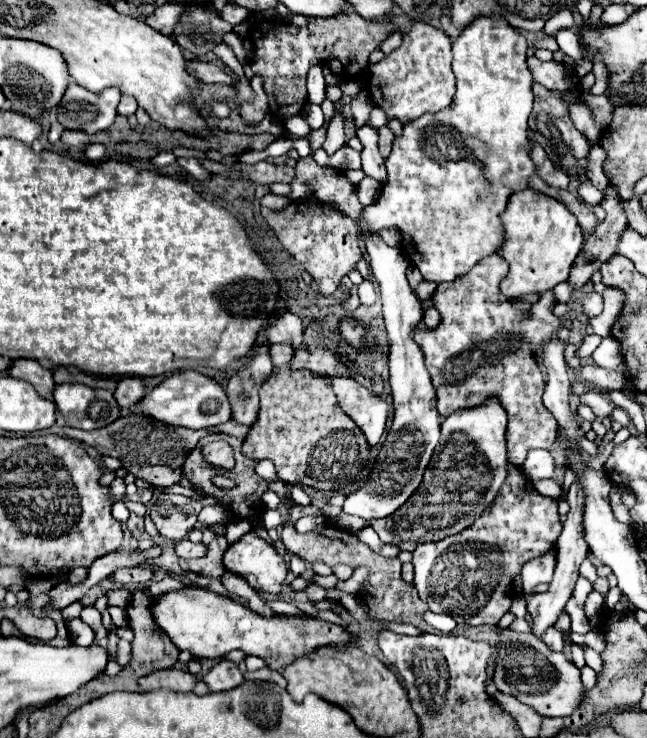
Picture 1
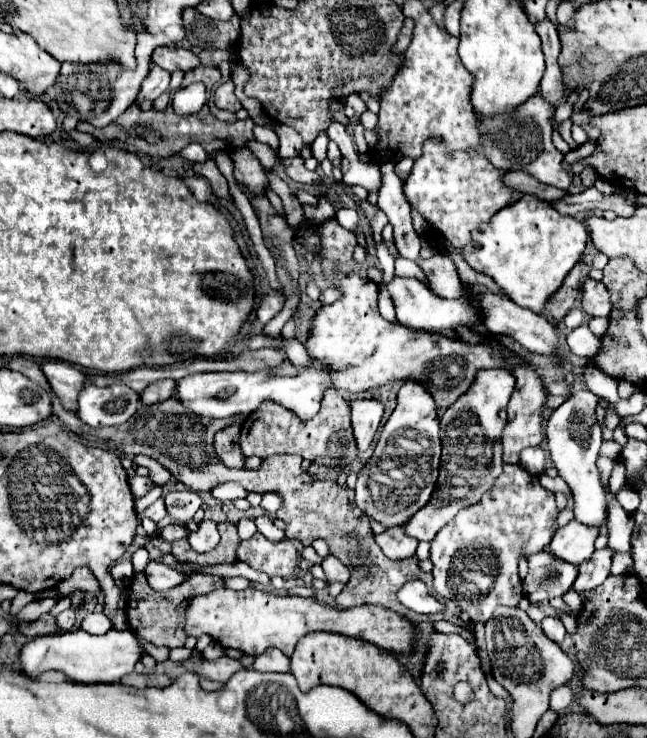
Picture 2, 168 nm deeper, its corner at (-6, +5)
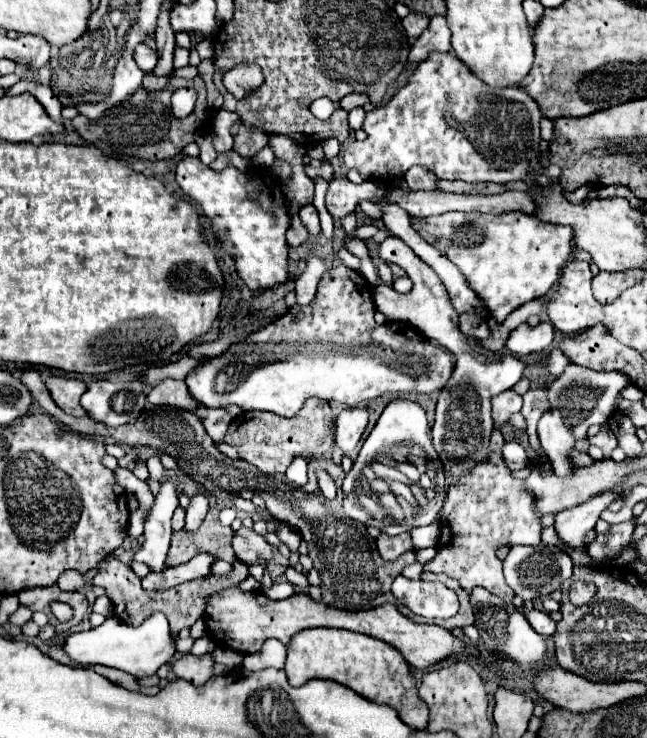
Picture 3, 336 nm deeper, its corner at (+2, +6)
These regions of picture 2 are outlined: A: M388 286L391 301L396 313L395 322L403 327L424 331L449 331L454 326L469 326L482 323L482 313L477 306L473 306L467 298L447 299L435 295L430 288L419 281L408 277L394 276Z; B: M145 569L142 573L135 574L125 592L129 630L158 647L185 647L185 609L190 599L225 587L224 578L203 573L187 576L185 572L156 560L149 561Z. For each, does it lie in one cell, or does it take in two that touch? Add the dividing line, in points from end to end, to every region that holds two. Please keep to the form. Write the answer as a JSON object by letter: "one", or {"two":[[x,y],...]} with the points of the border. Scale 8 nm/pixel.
{"A":"one","B":{"two":[[143,571],[146,581],[156,590],[169,589],[188,577]]}}

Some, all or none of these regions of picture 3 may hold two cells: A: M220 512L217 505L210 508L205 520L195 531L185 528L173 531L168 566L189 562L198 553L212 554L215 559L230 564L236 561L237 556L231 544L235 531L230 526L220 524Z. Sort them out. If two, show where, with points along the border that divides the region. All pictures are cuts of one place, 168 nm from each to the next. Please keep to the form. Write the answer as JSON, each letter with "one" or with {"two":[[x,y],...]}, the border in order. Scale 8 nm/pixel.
{"A":"one"}

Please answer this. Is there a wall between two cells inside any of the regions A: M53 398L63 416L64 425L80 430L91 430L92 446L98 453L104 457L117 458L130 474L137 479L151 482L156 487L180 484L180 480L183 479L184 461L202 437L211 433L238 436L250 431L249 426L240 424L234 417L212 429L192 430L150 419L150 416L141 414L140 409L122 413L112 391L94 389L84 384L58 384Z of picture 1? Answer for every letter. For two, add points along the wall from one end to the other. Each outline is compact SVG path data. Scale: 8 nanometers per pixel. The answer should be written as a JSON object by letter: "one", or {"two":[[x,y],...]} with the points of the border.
{"A":{"two":[[122,413],[114,421],[91,430]]}}

